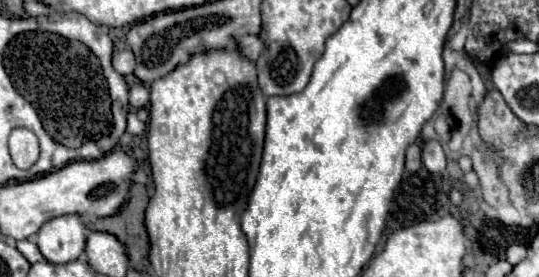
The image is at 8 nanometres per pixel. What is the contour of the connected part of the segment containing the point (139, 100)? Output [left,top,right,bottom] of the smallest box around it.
[130,84,150,108]

